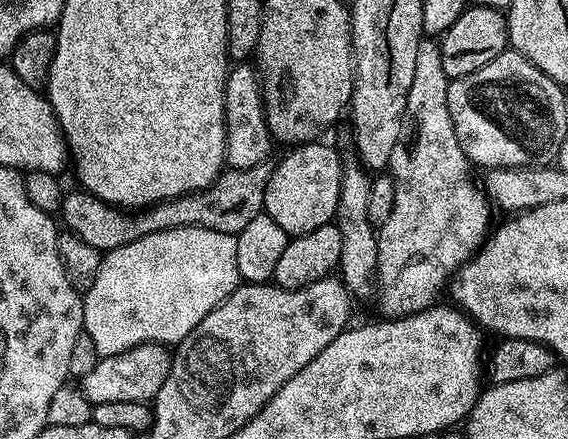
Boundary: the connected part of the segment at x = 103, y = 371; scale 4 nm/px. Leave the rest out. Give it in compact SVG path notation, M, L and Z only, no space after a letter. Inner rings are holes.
M143 343L124 353L101 356L96 369L80 381L82 396L92 405L104 401L150 403L160 393L160 385L168 381L171 358L171 352L165 346L155 343Z

